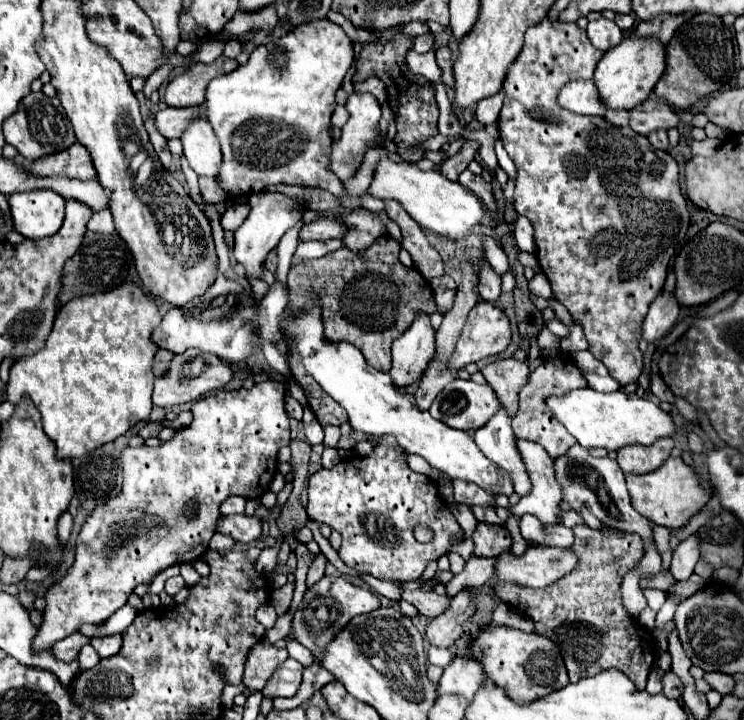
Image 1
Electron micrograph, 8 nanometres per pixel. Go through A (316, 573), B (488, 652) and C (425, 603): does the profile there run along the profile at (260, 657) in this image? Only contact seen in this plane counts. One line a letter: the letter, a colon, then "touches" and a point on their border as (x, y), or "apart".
A: apart
B: apart
C: apart

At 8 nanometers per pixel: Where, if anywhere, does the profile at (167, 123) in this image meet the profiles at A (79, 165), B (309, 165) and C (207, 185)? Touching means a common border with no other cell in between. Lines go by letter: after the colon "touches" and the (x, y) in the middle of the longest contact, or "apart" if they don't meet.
A: apart
B: touches (206, 110)
C: apart

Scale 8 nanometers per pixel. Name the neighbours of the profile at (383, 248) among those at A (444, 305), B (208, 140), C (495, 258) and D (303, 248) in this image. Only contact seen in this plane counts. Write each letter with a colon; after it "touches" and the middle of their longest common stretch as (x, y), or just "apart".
A: touches (434, 301)
B: apart
C: apart
D: touches (317, 258)

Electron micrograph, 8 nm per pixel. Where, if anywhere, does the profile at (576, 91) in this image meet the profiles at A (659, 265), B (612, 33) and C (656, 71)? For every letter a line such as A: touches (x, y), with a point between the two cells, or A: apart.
A: touches (571, 110)
B: apart
C: touches (599, 94)

